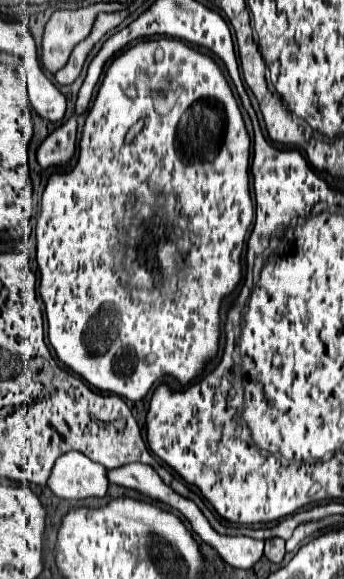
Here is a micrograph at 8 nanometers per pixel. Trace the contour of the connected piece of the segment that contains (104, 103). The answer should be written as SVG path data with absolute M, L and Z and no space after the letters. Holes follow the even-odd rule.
M160 37L159 40L143 40L113 58L111 66L105 72L97 98L89 110L85 120L81 152L77 166L67 172L51 174L47 188L43 192L43 208L37 216L35 232L37 232L37 262L41 272L39 294L43 298L44 312L47 312L48 340L55 348L59 360L87 380L93 388L101 392L111 392L127 400L141 400L145 394L165 376L175 378L181 384L197 378L205 364L217 354L219 346L219 306L223 296L231 294L237 282L241 280L241 252L245 246L245 238L253 220L253 204L249 196L250 160L252 140L245 130L237 100L221 72L221 68L207 56L197 52L193 47L181 40L171 40ZM141 122L143 128L137 132L133 142L127 142L127 132L133 124ZM181 137L193 138L187 140L187 156L178 152ZM185 218L189 220L189 240L185 240Z

